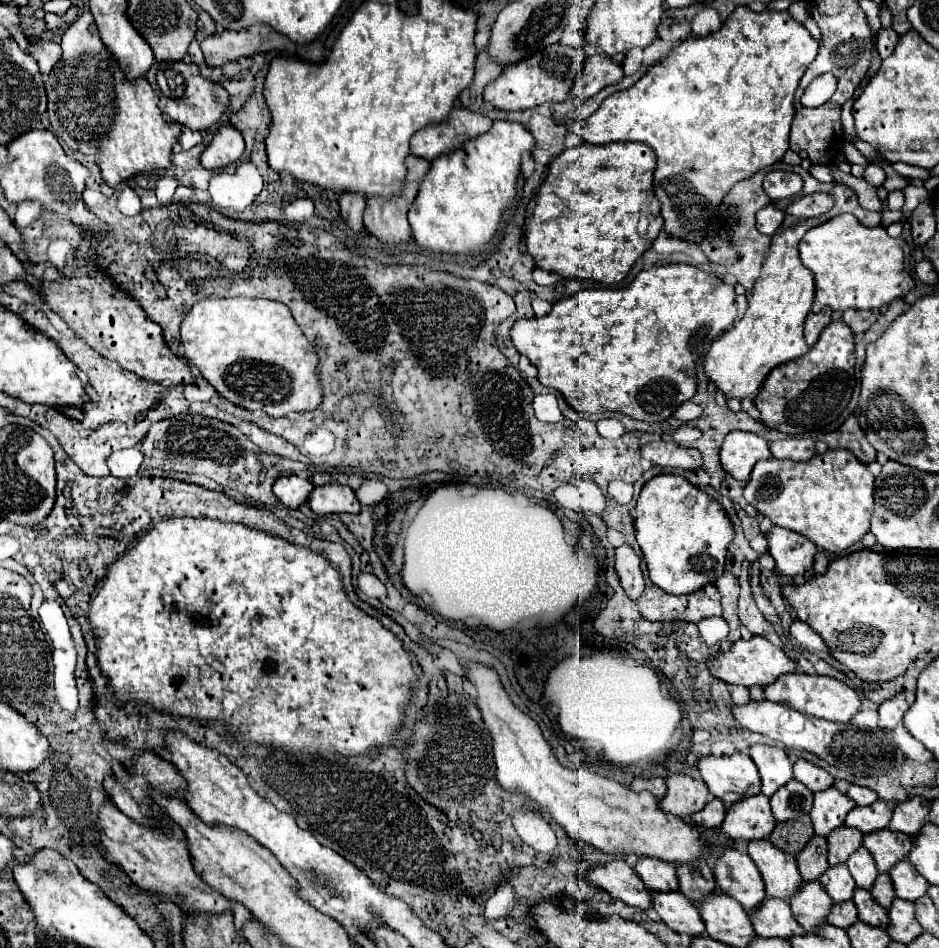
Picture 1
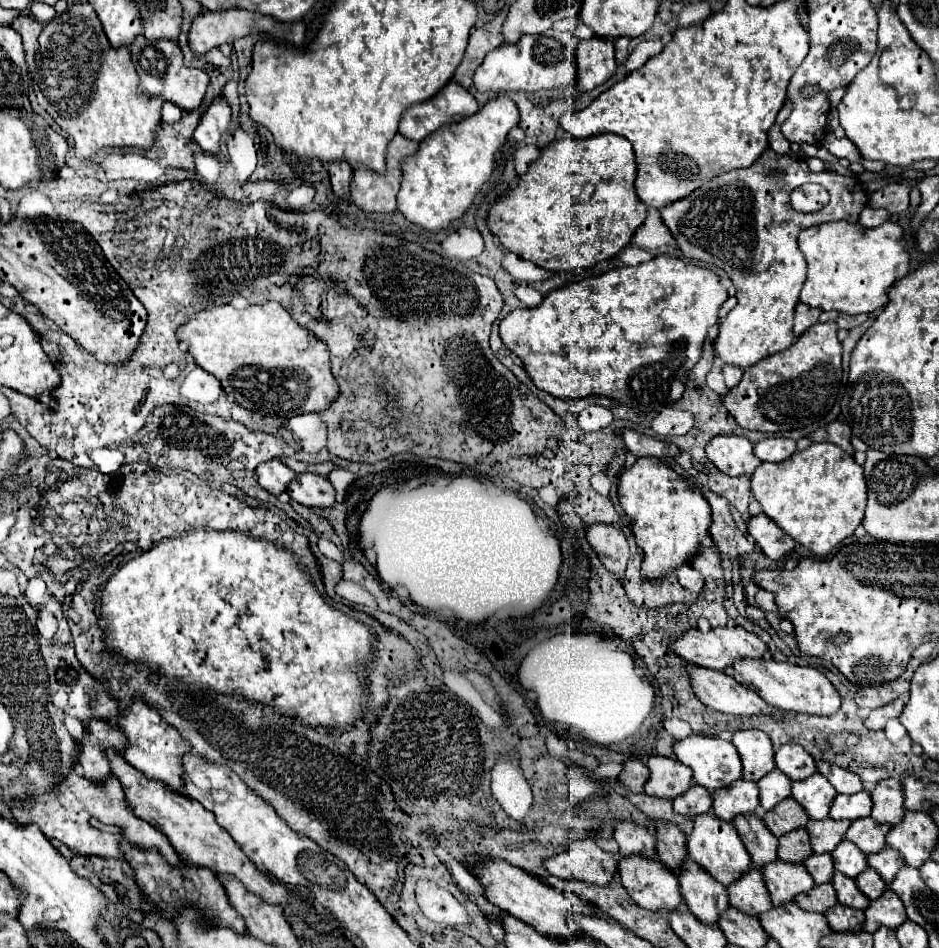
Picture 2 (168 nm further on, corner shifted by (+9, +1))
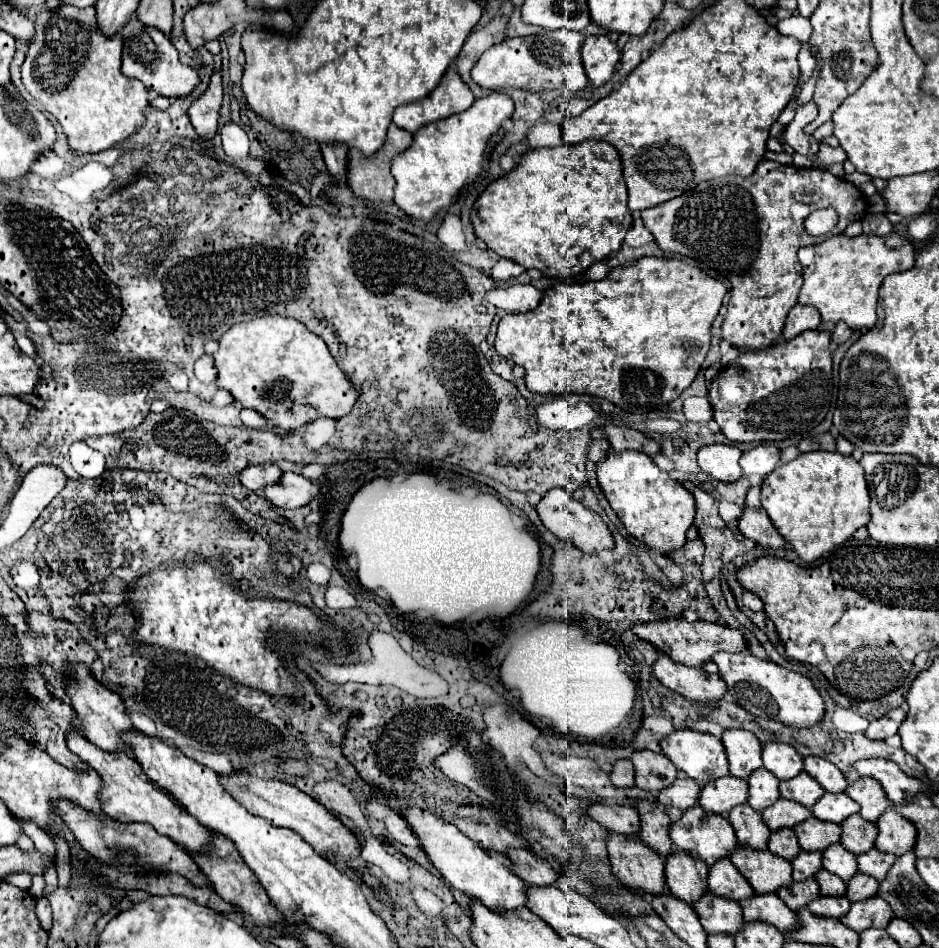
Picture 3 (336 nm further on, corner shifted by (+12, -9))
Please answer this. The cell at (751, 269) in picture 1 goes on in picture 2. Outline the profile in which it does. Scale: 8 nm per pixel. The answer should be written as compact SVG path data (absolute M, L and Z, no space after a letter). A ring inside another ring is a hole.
M767 148L753 166L719 174L711 178L711 182L705 182L699 190L691 192L687 198L681 198L679 202L673 202L671 206L663 206L663 210L659 210L665 226L675 236L677 250L681 250L687 260L707 262L715 268L725 270L737 288L737 306L727 314L725 320L721 320L719 336L715 340L715 354L721 356L723 362L735 364L745 370L775 352L787 350L793 344L793 312L807 276L807 262L797 244L801 226L817 226L835 220L857 222L863 206L867 206L867 192L857 178L839 176L829 170L815 174L809 170L805 160L791 158L787 154L777 154ZM819 178L829 178L829 204L817 212L795 210L789 202L789 194L797 186L803 186L807 182L819 182Z

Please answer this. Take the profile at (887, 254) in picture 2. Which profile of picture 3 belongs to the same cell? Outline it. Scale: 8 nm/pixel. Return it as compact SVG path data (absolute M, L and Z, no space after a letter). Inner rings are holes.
M830 236L822 244L804 246L798 250L798 260L802 264L804 284L798 296L798 304L814 306L822 320L840 322L844 320L852 330L872 328L876 324L876 300L878 288L884 278L894 272L904 272L914 266L914 248L912 244L898 236ZM894 238L894 244L892 244Z

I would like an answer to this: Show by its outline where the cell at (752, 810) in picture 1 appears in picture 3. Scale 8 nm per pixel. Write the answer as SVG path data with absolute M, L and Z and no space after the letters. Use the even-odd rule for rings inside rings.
M726 776L724 780L716 780L716 784L706 784L700 792L698 802L706 812L724 816L732 808L748 802L748 784L746 780Z

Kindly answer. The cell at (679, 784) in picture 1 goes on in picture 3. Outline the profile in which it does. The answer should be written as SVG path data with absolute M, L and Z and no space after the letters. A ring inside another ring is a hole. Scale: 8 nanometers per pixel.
M642 750L642 752L634 752L632 762L636 768L636 786L642 790L660 792L672 786L674 780L678 778L676 766L664 754Z

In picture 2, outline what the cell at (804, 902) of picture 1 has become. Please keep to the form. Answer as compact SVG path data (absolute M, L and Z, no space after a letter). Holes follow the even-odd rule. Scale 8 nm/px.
M779 858L775 862L769 862L769 866L763 866L763 876L773 906L791 902L795 894L807 892L815 886L811 874L807 874L803 864L789 864Z

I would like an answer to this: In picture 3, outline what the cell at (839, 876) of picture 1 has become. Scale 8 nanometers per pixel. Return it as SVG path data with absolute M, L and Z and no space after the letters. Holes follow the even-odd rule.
M800 852L796 860L792 860L794 880L804 882L808 878L814 878L822 870L822 854L820 852Z

